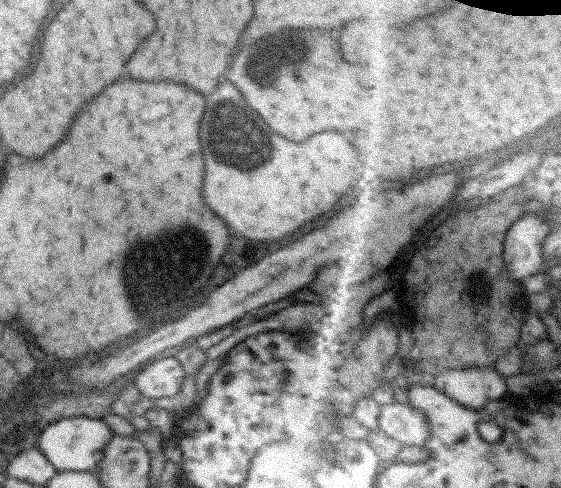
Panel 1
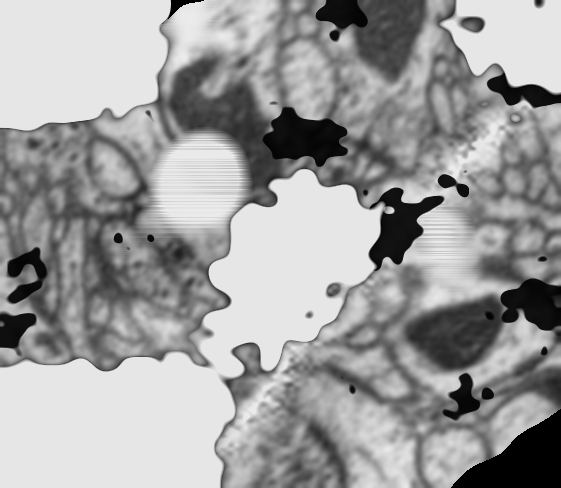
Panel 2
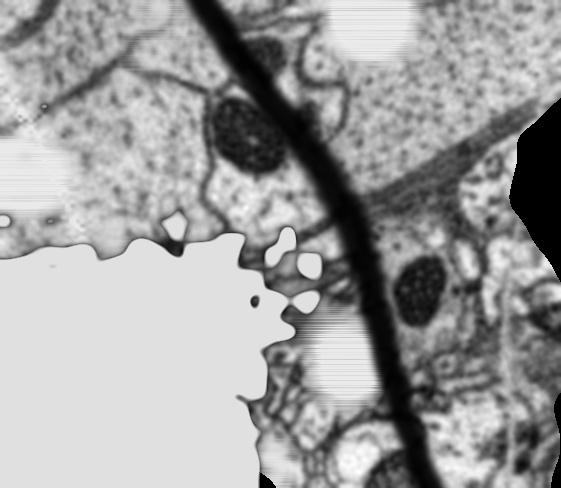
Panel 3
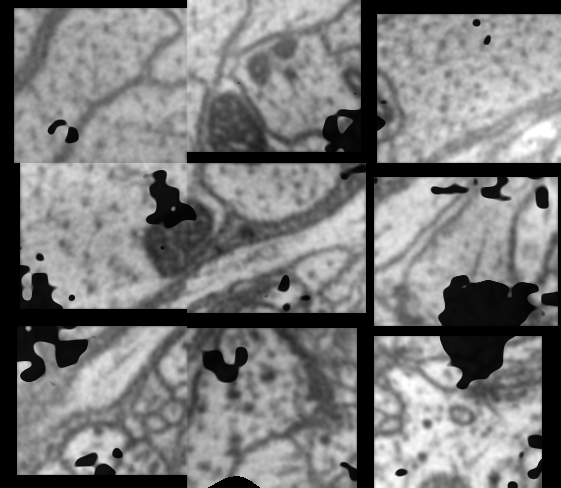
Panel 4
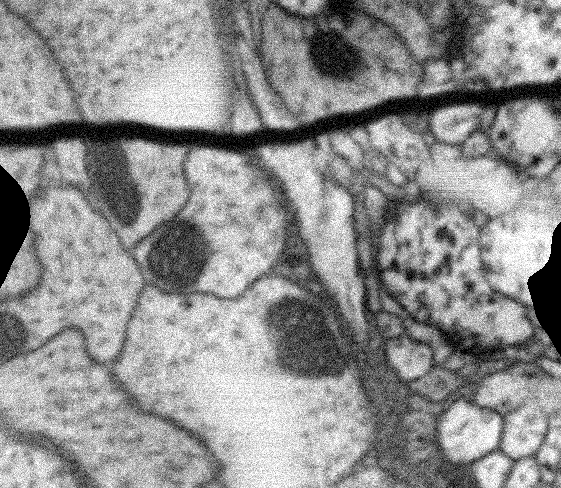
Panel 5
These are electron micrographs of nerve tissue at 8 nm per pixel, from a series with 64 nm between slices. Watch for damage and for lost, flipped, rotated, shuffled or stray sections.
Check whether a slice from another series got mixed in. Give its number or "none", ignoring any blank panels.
2

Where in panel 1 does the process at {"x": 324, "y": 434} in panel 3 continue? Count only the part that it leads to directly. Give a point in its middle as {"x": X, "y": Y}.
{"x": 347, "y": 475}

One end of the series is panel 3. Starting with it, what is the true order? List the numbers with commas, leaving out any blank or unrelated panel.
3, 5, 1, 4

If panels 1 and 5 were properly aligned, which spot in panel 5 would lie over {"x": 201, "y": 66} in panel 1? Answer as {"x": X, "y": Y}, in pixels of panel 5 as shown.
{"x": 115, "y": 279}

